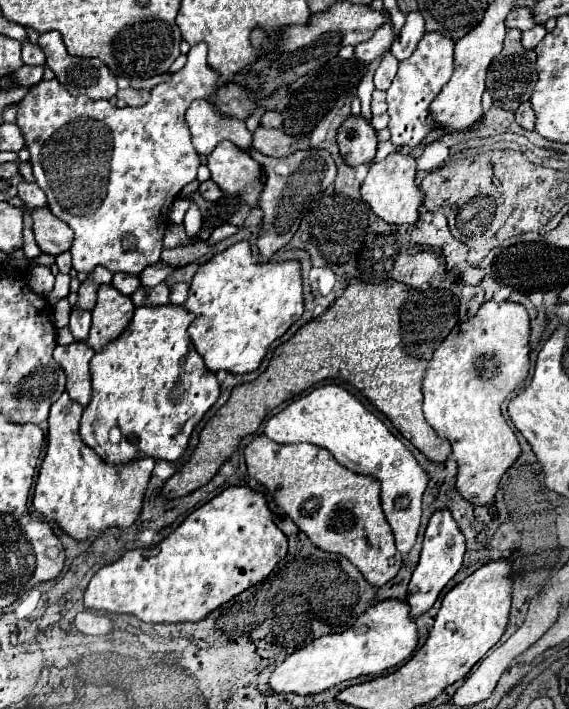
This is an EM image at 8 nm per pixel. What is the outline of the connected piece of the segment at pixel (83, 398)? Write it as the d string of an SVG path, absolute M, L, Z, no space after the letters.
M73 342L69 346L57 346L53 356L55 362L67 374L67 392L71 400L87 406L91 396L91 374L89 374L89 360L95 352L85 342Z

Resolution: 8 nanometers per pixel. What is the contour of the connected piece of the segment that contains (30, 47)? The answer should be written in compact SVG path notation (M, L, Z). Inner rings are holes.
M25 40L22 43L21 58L25 64L45 64L43 50L31 40Z

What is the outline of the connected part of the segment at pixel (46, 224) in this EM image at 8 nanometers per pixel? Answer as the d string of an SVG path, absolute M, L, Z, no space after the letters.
M47 206L31 210L31 218L33 218L33 232L35 232L37 246L45 254L57 256L69 250L73 232L71 228L67 228L67 224L63 224L57 216L53 216Z

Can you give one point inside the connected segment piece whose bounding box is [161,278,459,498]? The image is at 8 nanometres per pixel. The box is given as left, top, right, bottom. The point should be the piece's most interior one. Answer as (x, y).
(379, 337)

